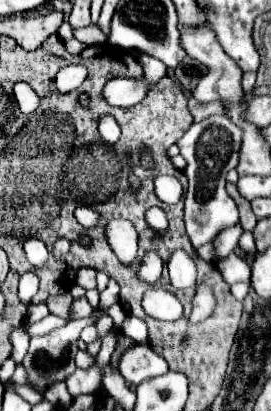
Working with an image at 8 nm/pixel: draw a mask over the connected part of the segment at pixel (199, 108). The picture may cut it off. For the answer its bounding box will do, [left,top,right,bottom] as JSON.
[190,96,224,122]

